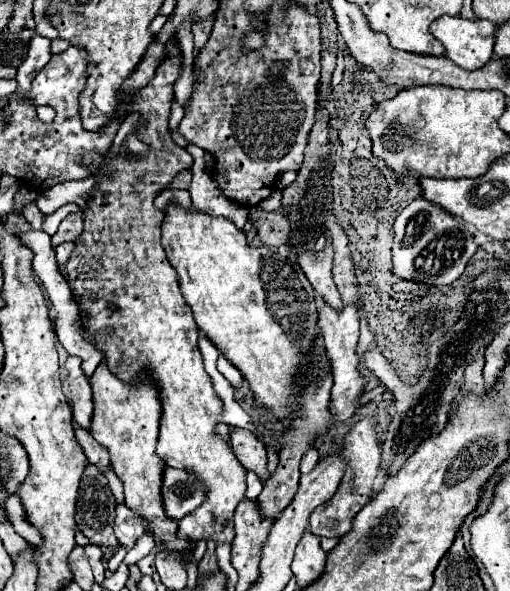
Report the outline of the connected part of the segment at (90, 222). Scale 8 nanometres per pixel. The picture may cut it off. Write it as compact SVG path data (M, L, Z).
M173 42L151 84L135 94L129 108L129 112L141 112L141 120L149 116L145 140L157 148L157 160L153 164L145 164L145 160L141 164L125 164L125 160L117 160L115 156L109 162L103 174L113 172L113 180L105 184L107 194L93 196L83 210L83 234L75 240L75 250L63 274L71 284L73 296L81 300L79 312L87 328L87 338L95 338L109 370L125 382L133 382L143 370L149 370L159 382L163 416L157 454L167 466L195 476L207 490L203 504L177 522L177 538L187 538L193 544L199 540L231 544L235 538L231 516L235 506L245 498L245 468L231 452L227 440L217 434L223 402L203 368L193 312L181 294L177 270L161 246L163 212L153 206L155 196L173 176L193 164L191 154L173 142L167 126L179 64L179 46Z

